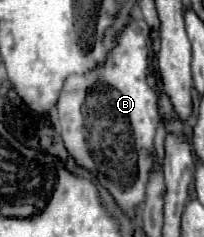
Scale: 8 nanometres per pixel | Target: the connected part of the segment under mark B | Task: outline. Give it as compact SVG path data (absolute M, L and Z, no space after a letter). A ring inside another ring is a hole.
M131 20L123 32L117 36L113 50L107 54L105 62L87 72L67 76L61 96L55 104L55 124L69 154L77 160L77 164L89 168L99 182L113 194L119 206L133 216L133 208L145 198L145 184L149 170L153 166L153 136L159 124L157 100L153 88L147 84L147 42L149 42L149 26L145 20Z

